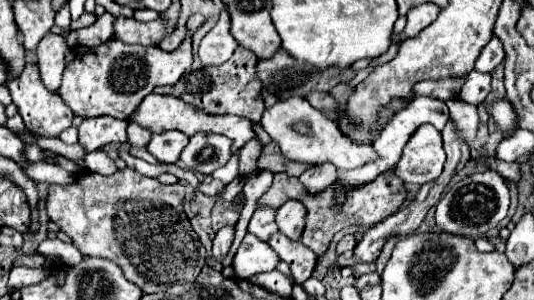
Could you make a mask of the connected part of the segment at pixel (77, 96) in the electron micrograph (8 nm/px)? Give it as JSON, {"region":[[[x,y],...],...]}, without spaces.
{"region":[[[111,37],[97,47],[83,47],[78,52],[63,71],[59,95],[79,117],[111,115],[127,119],[155,87],[175,85],[193,63],[189,41],[183,41],[175,51],[167,53],[161,47],[129,45]]]}

